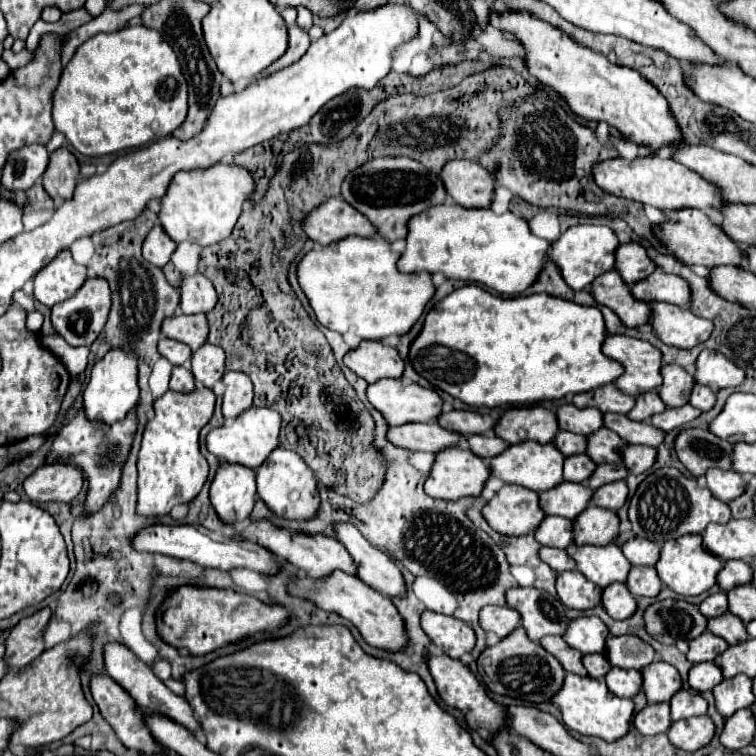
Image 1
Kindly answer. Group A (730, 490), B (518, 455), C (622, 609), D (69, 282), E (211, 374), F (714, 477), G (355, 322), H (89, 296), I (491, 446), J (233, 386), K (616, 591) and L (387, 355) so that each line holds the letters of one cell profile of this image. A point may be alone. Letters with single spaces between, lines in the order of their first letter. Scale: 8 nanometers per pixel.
A F
B
C K
D
E
G
H
I
J
L

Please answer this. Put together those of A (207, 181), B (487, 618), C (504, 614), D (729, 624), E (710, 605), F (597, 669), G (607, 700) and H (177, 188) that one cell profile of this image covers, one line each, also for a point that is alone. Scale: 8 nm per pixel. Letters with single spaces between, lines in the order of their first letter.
A H
B C
D
E
F
G

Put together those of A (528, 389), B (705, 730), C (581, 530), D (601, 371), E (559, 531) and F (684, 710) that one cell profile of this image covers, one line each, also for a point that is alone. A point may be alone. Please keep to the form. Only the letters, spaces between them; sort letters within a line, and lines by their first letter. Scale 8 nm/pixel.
A D
B
C
E
F

